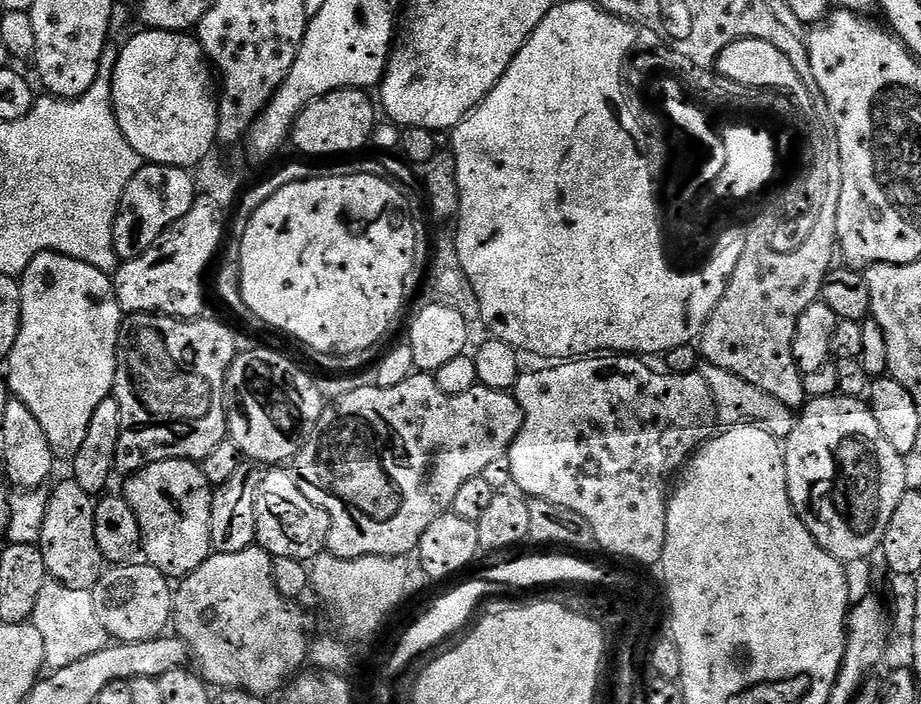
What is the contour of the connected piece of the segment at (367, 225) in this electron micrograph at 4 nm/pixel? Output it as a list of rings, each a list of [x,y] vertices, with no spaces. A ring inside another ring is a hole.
[[[358,174],[356,176],[339,176],[338,178],[322,178],[321,176],[315,176],[312,180],[303,180],[302,182],[294,182],[290,186],[282,186],[282,190],[278,190],[278,194],[274,194],[274,198],[266,198],[266,202],[262,202],[262,206],[258,206],[258,210],[254,210],[252,216],[247,217],[246,223],[248,225],[244,228],[244,233],[240,236],[240,255],[238,255],[238,261],[240,263],[241,272],[241,294],[245,299],[245,304],[254,315],[257,315],[261,319],[264,326],[269,328],[277,328],[280,332],[285,332],[288,336],[293,336],[296,340],[301,340],[308,348],[313,348],[316,352],[325,352],[328,356],[352,356],[355,352],[364,352],[367,348],[372,348],[384,335],[388,332],[388,327],[395,322],[400,316],[400,311],[408,304],[408,295],[412,291],[417,291],[418,281],[422,276],[422,264],[420,268],[420,240],[416,237],[416,224],[412,221],[412,212],[408,209],[408,200],[395,188],[394,185],[388,181],[388,178],[384,176],[368,176],[367,174]]]

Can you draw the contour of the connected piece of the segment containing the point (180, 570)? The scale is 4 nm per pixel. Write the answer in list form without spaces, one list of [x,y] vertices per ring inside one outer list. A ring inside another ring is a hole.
[[[163,460],[125,480],[122,495],[138,518],[143,559],[169,578],[189,576],[205,564],[213,555],[210,510],[214,488],[206,482],[203,467],[190,460]]]

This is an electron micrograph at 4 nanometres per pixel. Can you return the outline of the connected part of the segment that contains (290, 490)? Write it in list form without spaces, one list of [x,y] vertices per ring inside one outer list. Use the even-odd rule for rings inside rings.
[[[272,466],[265,471],[256,499],[256,538],[259,547],[273,558],[310,562],[325,551],[329,530],[330,518],[326,510],[314,506],[314,502],[306,498],[300,481],[287,467]]]

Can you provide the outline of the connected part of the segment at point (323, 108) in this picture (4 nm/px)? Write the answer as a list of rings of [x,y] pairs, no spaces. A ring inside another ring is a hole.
[[[339,88],[337,92],[326,94],[310,102],[298,114],[292,127],[290,144],[297,148],[297,153],[308,158],[323,158],[341,154],[356,154],[363,144],[372,139],[372,129],[378,123],[378,108],[367,91],[363,88]]]

